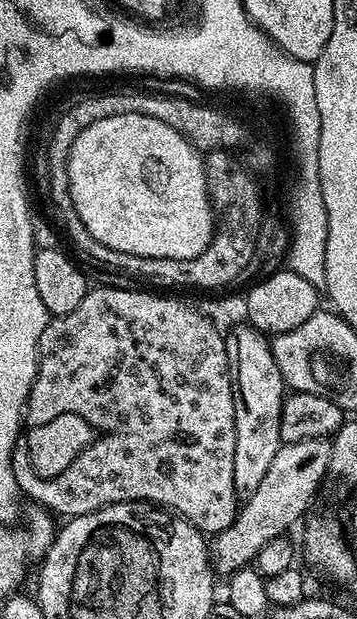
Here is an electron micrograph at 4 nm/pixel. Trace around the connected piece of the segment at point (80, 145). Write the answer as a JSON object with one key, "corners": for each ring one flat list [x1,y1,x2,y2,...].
{"corners":[[147,114,112,115,91,123,73,139,72,147,68,151,67,163,69,191,77,215,81,219,81,223,85,223,85,231,89,231,89,235,93,235,93,239,97,239,97,243,101,243,105,247,113,247,113,251,125,252,128,255,151,256,157,259,193,259,197,255,201,255,201,251,205,251,205,247,209,247,217,224,217,213,211,208,211,195,208,192,209,173,203,170,201,158,203,157,200,151,195,149,173,127,150,118]]}

